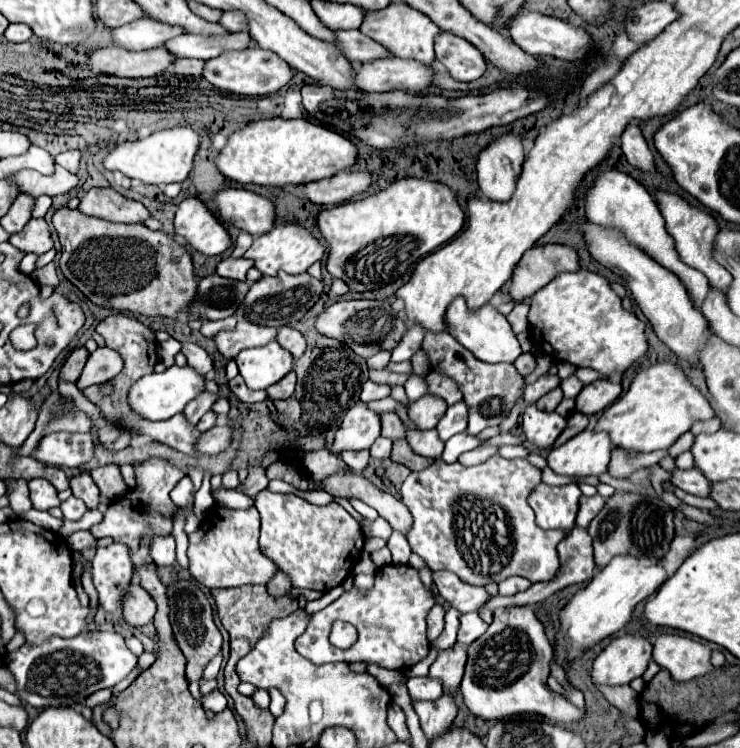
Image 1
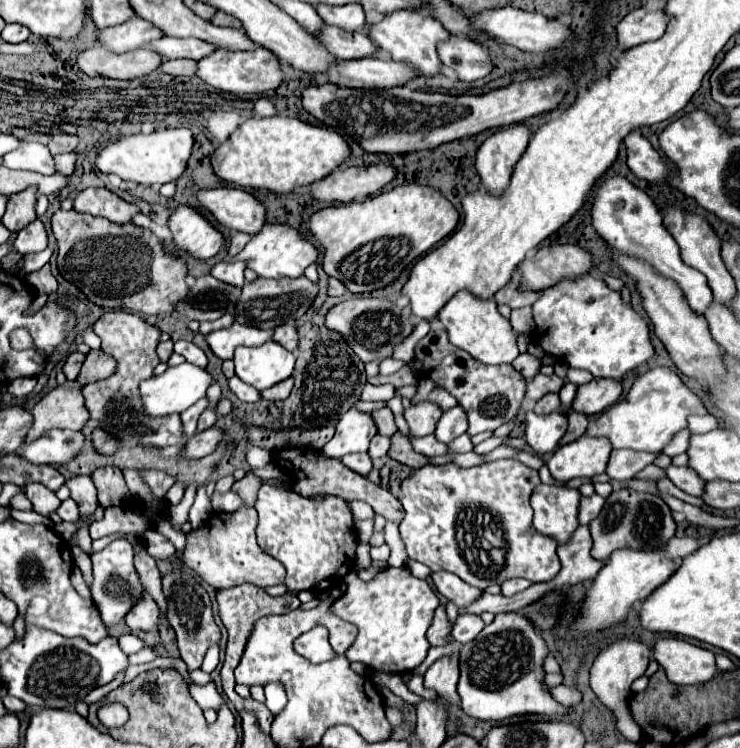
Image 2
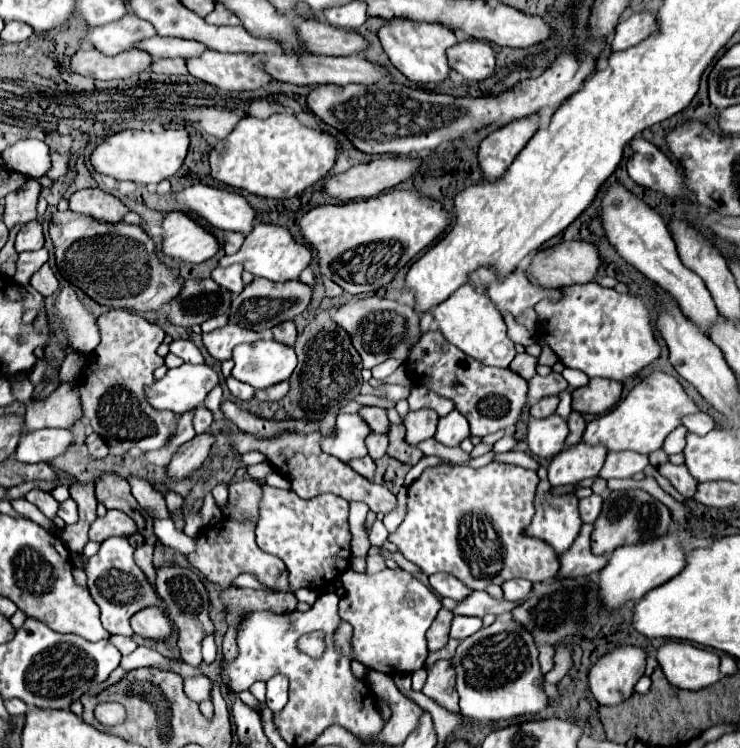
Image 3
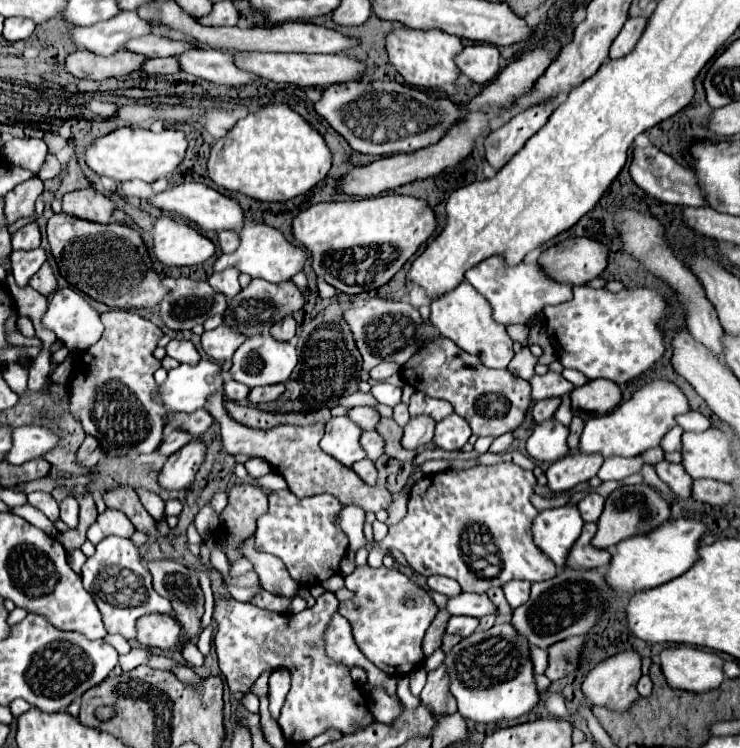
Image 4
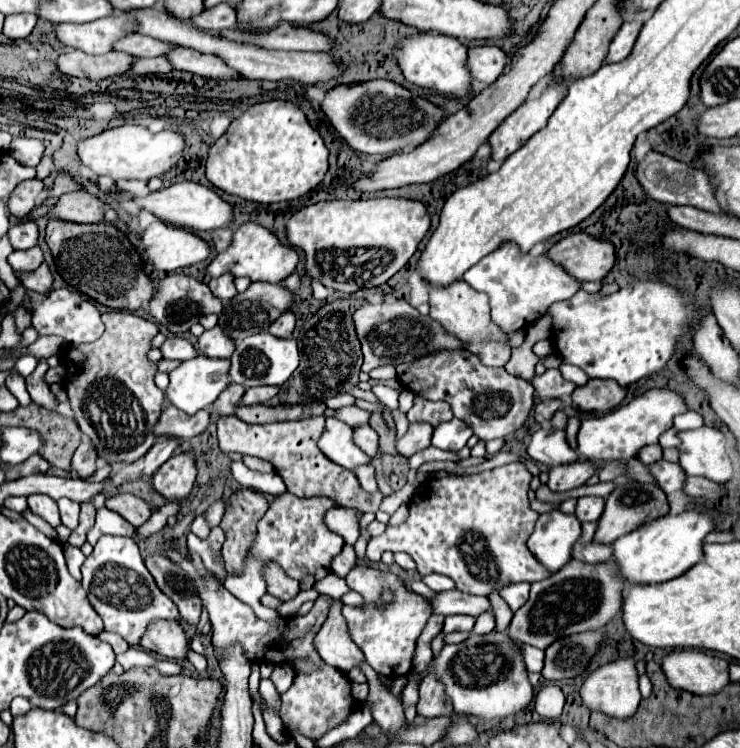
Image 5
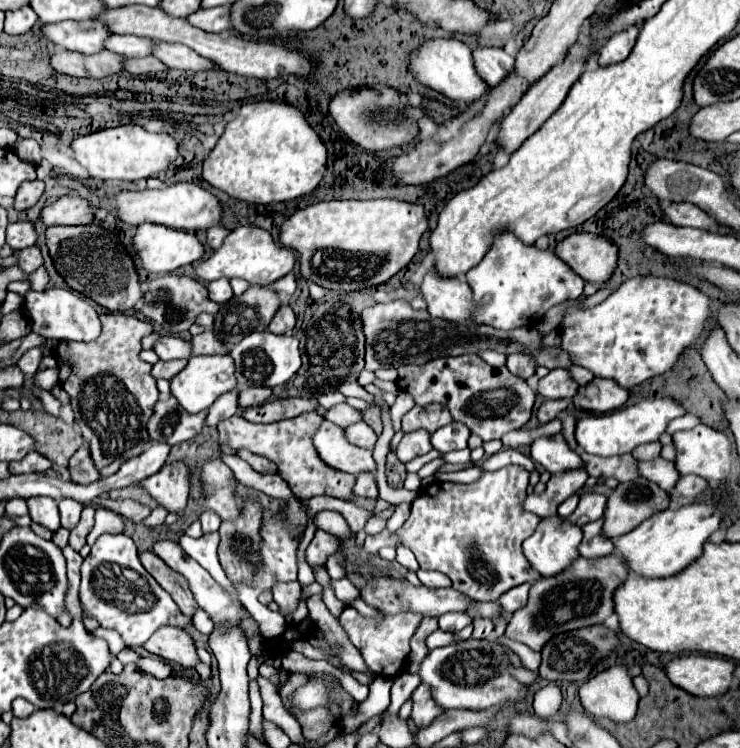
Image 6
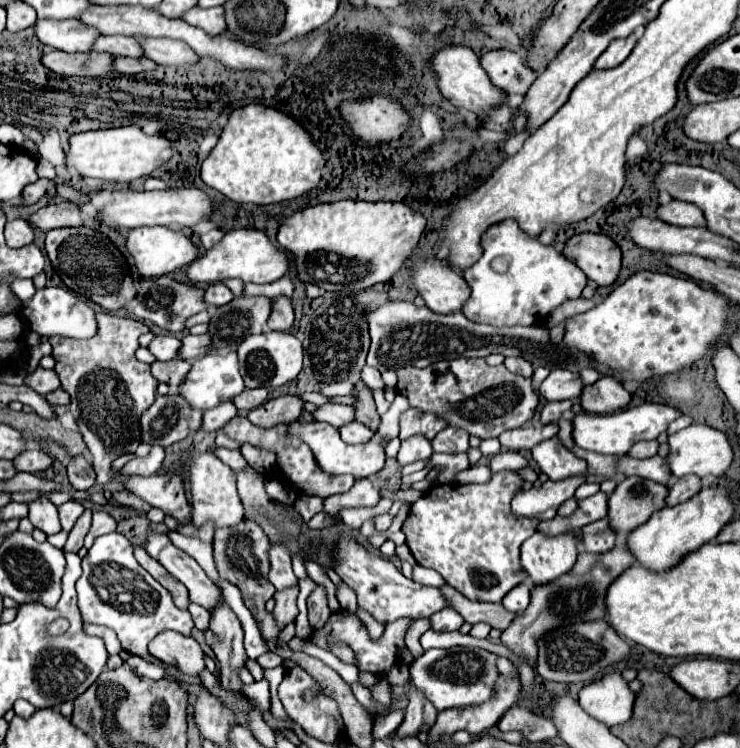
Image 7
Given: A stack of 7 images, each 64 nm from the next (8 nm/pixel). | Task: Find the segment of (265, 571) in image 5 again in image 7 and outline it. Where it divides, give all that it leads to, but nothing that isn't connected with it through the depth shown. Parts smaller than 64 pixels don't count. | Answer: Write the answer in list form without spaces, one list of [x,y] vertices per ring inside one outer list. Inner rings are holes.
[[[298,586],[294,588],[286,588],[282,592],[276,592],[278,596],[278,604],[274,608],[274,616],[278,620],[278,626],[284,628],[286,624],[294,622],[294,618],[298,616],[298,608],[296,608],[296,596],[298,596]]]

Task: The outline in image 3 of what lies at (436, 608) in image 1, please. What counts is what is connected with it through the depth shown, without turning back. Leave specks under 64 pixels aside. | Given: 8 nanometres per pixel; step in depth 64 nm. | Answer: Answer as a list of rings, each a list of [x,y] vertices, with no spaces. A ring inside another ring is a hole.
[[[440,608],[436,620],[432,622],[432,626],[428,628],[426,632],[426,638],[428,638],[428,650],[434,652],[434,650],[440,650],[448,644],[448,628],[452,624],[452,618],[454,614],[446,608]]]

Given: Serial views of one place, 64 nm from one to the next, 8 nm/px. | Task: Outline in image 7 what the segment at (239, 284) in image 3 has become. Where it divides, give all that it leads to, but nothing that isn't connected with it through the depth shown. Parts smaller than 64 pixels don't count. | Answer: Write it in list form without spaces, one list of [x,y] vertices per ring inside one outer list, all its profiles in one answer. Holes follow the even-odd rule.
[[[218,282],[218,284],[210,284],[210,286],[206,288],[206,296],[204,296],[204,300],[206,300],[208,304],[214,304],[214,306],[228,304],[232,298],[234,298],[234,294],[232,294],[230,288],[224,286],[222,282]]]

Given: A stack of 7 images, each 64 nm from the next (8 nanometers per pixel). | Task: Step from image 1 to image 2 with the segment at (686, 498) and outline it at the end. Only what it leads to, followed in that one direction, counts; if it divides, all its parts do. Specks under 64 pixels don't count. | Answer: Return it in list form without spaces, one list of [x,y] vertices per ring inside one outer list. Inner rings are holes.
[[[667,477],[661,479],[657,483],[657,486],[658,488],[660,488],[661,492],[670,494],[686,503],[689,503],[698,507],[702,507],[704,505],[704,502],[700,497],[691,496],[681,491]]]

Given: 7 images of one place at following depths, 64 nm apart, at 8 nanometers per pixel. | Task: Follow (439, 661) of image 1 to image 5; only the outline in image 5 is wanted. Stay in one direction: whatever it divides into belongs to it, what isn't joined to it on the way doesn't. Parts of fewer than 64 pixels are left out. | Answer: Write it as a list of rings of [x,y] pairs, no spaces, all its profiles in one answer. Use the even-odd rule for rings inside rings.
[[[424,676],[420,684],[420,700],[418,700],[418,714],[434,718],[434,716],[450,716],[452,704],[448,704],[448,696],[444,696],[444,684],[436,680],[436,676]]]

